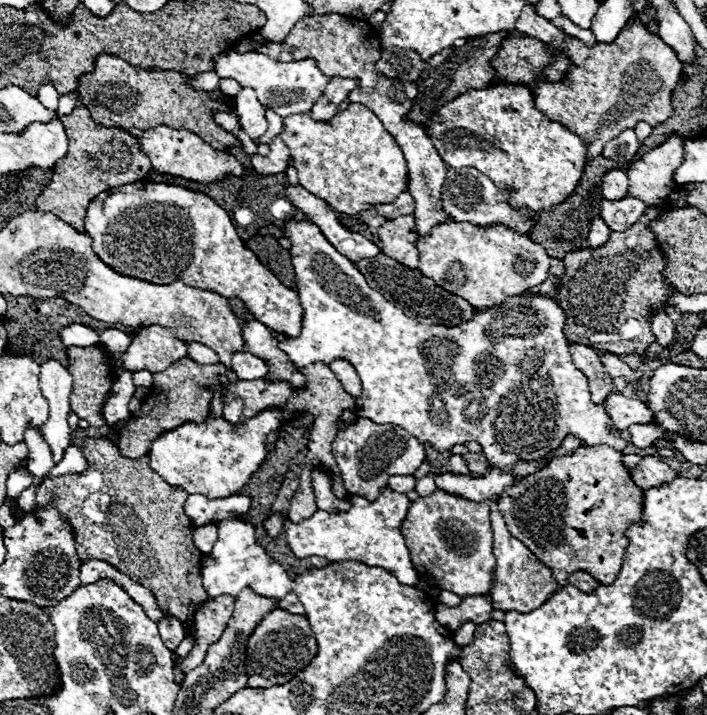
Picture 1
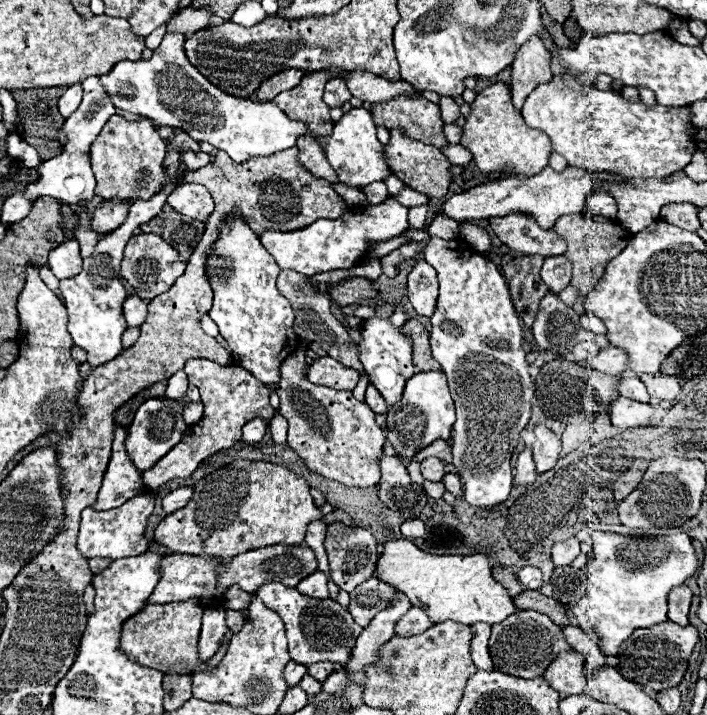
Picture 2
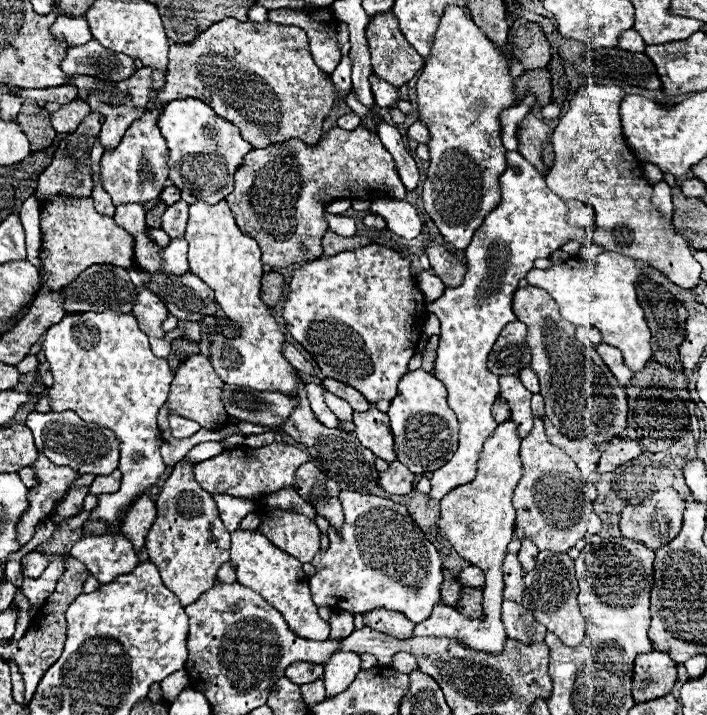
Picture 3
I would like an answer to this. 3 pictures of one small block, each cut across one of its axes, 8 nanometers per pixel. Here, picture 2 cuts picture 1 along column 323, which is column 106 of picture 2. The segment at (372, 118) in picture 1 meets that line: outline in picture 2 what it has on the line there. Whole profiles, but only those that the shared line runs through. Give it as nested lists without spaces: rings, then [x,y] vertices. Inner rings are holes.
[[[114,114],[94,144],[90,146],[92,170],[96,176],[94,194],[106,200],[110,198],[148,198],[166,182],[166,172],[162,166],[166,154],[166,142],[156,132],[150,120],[130,122],[118,114]]]

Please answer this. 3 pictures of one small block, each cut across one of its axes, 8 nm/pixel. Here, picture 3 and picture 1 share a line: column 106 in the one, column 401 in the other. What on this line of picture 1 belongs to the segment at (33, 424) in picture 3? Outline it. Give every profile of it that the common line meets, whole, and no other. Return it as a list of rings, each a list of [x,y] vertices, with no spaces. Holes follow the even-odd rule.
[[[358,418],[352,426],[340,430],[332,442],[332,454],[338,464],[342,484],[350,494],[362,494],[368,500],[376,500],[378,492],[386,488],[392,474],[414,474],[424,462],[424,446],[398,426],[376,424],[368,418]]]

